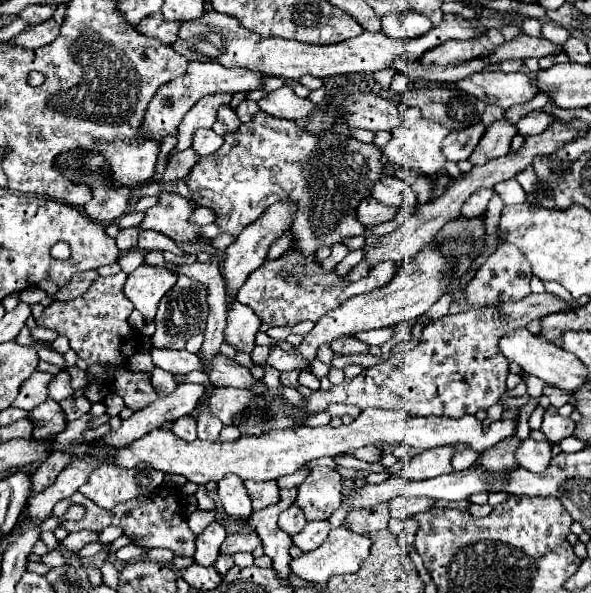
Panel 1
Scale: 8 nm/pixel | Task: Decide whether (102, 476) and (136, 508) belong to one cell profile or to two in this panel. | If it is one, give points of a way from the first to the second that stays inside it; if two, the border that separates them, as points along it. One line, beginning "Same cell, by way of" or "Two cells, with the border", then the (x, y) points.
Two cells, with the border (78, 492), (82, 493), (87, 499), (90, 499), (95, 505), (109, 510), (122, 502), (130, 501), (137, 497), (151, 496), (162, 486)

